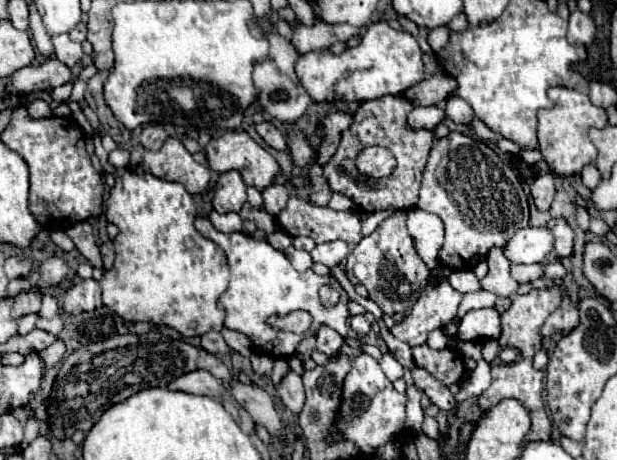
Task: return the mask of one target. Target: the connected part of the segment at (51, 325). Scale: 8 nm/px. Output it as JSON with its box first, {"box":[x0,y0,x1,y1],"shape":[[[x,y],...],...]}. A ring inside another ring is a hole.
{"box":[36,314,62,336],"shape":[[[58,314],[58,316],[54,316],[52,320],[44,320],[44,318],[40,318],[38,322],[36,322],[36,328],[42,328],[42,330],[46,330],[46,332],[52,332],[54,336],[62,330],[62,316]]]}

